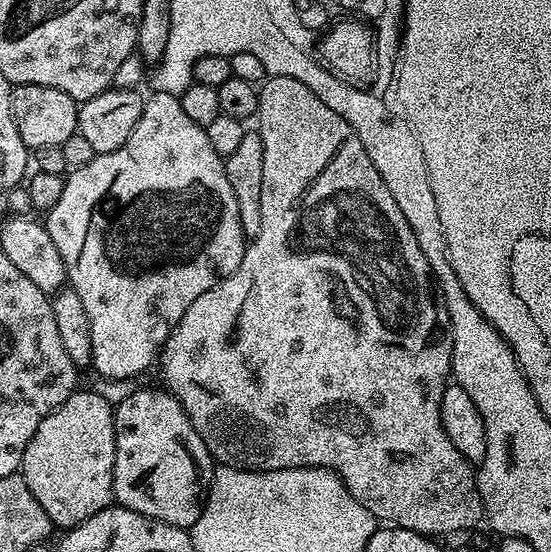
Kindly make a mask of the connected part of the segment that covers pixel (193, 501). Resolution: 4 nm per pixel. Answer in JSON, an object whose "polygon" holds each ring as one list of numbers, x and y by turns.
{"polygon":[[147,387,144,391,135,391,132,395,127,395,120,401,119,407,114,408,115,412,115,464,113,465,113,499,120,507,128,507,130,511,141,513,150,519,156,519,162,523,168,523,174,527,182,527,190,529,197,521,197,517,201,517,201,509,203,508,203,500,205,498,205,484,209,479,209,472,213,467,213,460,209,449,205,449,205,441,201,441,201,437,197,437,197,429,193,429,193,425,189,421,189,417,185,413,183,406,177,401,177,397,173,397,171,392,166,389,158,389]]}

